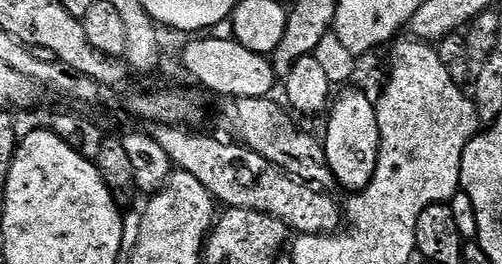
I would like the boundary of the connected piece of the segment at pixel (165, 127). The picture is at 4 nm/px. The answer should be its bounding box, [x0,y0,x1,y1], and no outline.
[149,123,341,236]

